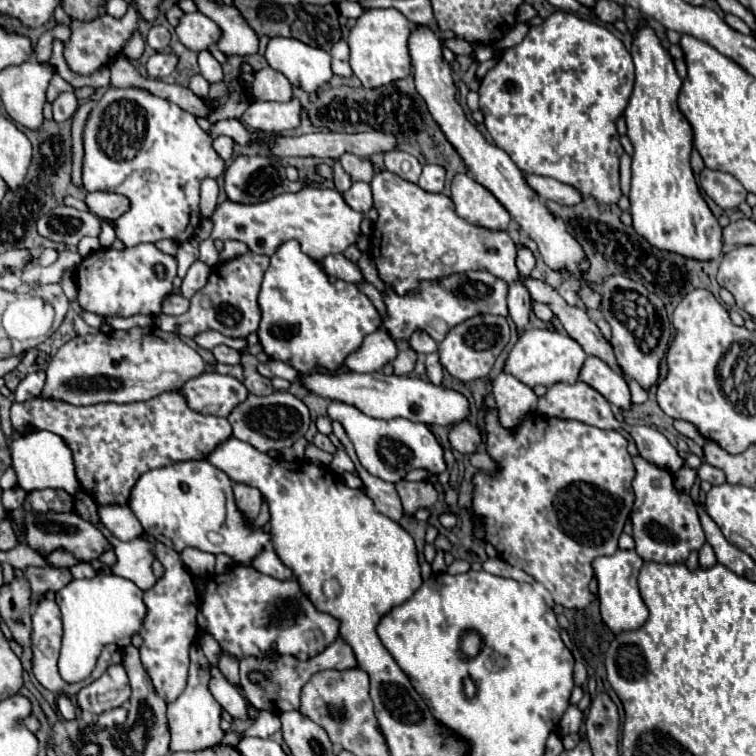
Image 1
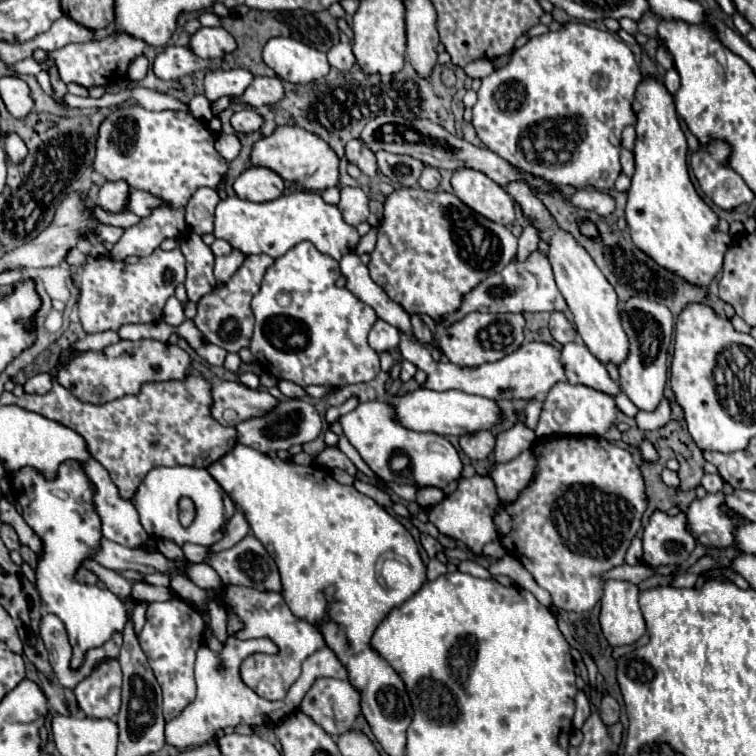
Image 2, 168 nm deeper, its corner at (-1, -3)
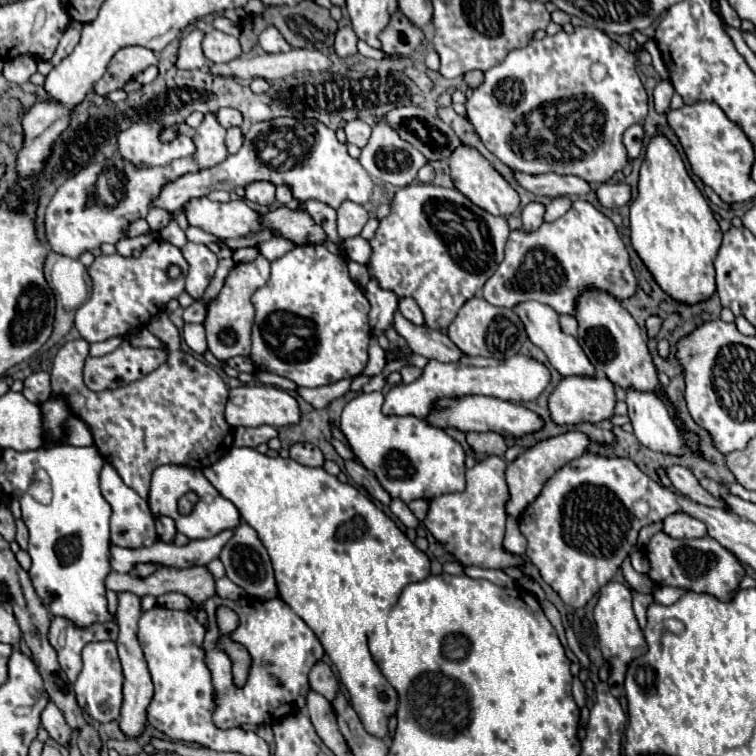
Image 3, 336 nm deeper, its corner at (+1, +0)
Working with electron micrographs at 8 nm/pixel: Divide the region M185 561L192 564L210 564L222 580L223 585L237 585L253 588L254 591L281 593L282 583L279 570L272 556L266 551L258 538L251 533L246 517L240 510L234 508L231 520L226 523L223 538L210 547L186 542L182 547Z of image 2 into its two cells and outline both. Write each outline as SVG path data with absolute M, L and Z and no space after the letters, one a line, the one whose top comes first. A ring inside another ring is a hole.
M234 508L234 513L231 516L231 520L226 523L223 538L218 540L216 544L212 544L206 549L209 553L213 554L228 550L233 548L235 544L238 544L238 542L240 542L244 536L248 535L248 533L251 533L251 529L246 517L244 514L242 514L242 512L240 512L240 510Z
M248 533L233 548L219 552L217 554L209 553L205 547L199 544L186 542L182 547L185 561L192 564L205 563L210 564L222 580L223 585L237 585L245 588L253 588L254 591L281 593L282 583L279 570L274 563L272 556L266 551L263 544L253 533Z

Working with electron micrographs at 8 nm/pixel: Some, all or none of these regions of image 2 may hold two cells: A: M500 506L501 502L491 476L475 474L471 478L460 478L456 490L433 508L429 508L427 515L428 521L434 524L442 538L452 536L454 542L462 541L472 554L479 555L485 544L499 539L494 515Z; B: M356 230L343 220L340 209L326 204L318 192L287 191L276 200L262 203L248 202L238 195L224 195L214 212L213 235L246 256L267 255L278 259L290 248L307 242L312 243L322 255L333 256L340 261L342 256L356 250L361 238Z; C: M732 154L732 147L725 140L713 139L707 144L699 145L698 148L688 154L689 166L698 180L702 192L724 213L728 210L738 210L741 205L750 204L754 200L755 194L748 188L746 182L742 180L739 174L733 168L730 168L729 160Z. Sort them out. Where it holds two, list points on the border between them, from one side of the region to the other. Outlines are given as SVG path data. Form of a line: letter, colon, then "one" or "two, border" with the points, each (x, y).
A: one
B: one
C: one

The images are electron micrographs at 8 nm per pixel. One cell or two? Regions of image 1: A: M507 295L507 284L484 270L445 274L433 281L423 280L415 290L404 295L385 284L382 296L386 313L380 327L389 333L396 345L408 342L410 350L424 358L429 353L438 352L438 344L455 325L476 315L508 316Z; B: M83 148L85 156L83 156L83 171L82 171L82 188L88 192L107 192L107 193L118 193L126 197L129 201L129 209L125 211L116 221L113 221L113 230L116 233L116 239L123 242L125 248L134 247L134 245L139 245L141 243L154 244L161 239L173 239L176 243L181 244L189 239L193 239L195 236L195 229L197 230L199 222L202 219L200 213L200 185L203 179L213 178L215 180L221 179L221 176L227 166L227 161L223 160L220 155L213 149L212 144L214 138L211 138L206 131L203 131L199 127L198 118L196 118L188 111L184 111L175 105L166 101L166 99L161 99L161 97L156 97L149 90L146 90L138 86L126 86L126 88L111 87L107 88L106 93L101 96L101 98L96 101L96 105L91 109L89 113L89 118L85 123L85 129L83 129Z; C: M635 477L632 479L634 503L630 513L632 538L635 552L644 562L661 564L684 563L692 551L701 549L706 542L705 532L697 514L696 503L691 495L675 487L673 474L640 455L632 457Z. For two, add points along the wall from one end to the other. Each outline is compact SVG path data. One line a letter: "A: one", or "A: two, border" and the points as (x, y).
A: two, border (408, 341), (417, 330), (421, 330), (426, 332), (437, 344)
B: one
C: one

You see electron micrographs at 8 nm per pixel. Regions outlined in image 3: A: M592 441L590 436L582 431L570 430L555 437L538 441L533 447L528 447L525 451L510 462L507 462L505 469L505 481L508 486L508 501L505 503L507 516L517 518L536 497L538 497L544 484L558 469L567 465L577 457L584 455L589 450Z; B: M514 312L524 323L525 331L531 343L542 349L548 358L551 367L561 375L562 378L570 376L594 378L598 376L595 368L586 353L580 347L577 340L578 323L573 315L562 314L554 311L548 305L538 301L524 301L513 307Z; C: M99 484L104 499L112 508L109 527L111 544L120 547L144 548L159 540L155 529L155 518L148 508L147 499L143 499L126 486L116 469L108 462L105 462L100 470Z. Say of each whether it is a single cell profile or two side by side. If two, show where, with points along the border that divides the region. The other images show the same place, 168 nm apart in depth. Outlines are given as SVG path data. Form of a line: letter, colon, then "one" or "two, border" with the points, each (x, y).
A: one
B: two, border (559, 316), (557, 320), (558, 327), (566, 334), (576, 338)
C: one

